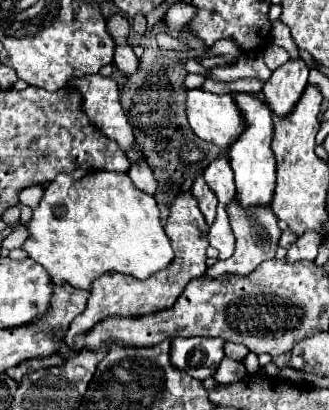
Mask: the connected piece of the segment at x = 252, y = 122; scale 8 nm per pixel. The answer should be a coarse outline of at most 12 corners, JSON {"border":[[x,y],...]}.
{"border":[[231,95],[247,127],[231,145],[237,201],[269,205],[275,189],[271,111]]}

